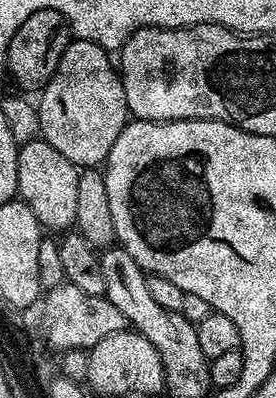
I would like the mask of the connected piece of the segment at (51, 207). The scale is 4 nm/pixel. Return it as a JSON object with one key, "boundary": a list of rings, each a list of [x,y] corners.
{"boundary":[[[36,138],[20,147],[17,162],[17,196],[33,210],[37,222],[44,229],[62,233],[76,223],[77,192],[80,169],[65,154],[57,154],[53,146],[42,138]]]}

